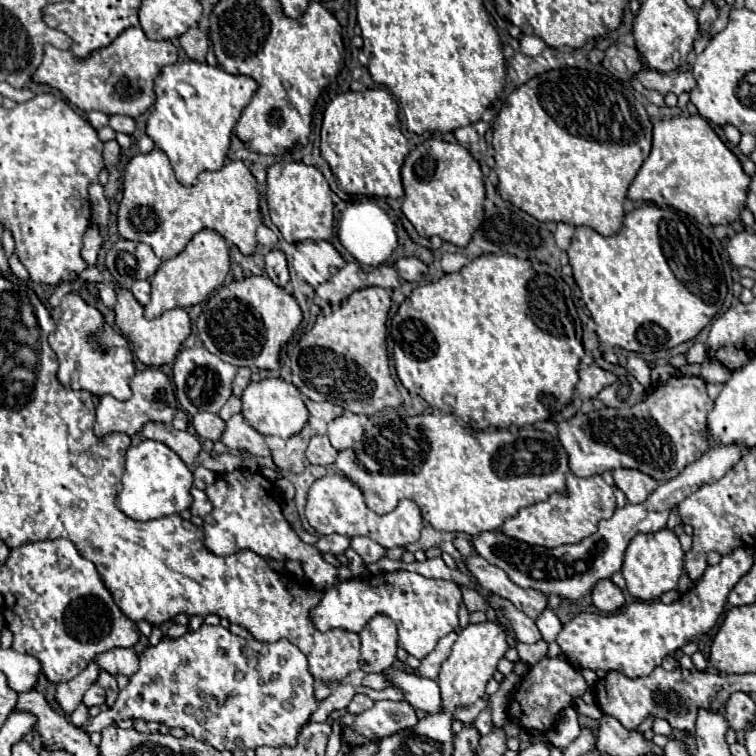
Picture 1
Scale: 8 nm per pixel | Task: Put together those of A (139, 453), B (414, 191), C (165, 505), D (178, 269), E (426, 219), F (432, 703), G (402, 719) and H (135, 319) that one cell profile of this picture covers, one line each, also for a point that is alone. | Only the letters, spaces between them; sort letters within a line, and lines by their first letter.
A C
B E
D
F
G
H

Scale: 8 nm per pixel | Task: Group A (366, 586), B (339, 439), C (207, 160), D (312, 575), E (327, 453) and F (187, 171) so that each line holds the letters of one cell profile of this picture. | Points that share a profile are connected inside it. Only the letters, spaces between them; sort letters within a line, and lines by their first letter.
A
B
C F
D
E

